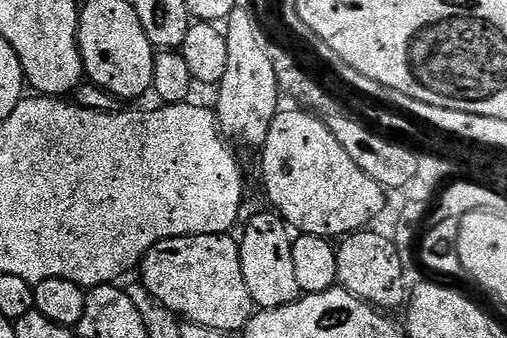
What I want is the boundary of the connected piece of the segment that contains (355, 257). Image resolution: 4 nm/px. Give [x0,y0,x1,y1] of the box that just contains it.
[336,230,407,313]

